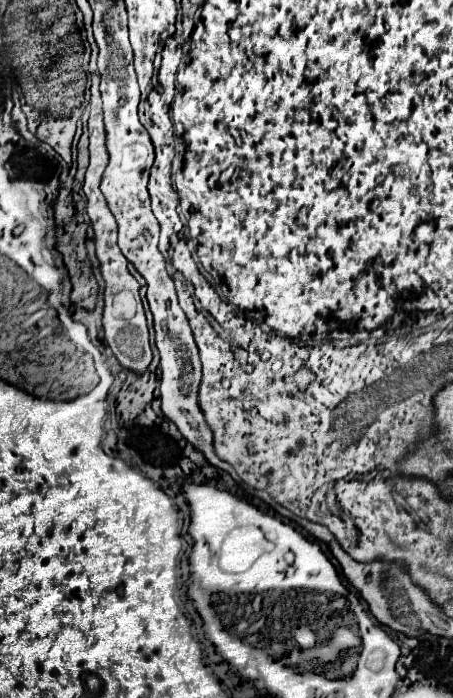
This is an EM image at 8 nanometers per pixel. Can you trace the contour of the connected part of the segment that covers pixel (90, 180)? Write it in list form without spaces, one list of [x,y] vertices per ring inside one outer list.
[[[97,85],[91,87],[91,117],[89,117],[89,151],[91,151],[91,163],[87,167],[85,175],[85,185],[83,191],[87,195],[87,213],[91,217],[91,227],[95,229],[95,247],[97,247],[97,257],[101,261],[101,273],[107,283],[105,287],[105,311],[103,311],[103,327],[105,327],[105,341],[109,343],[111,351],[115,353],[117,361],[133,371],[133,373],[145,373],[147,367],[153,361],[153,353],[149,347],[149,329],[145,321],[145,313],[141,311],[141,297],[139,297],[139,283],[137,279],[129,273],[127,265],[129,261],[117,247],[117,223],[115,217],[109,213],[109,207],[105,205],[105,197],[99,189],[103,169],[109,161],[107,149],[105,149],[105,127],[103,127],[103,111],[101,111],[101,97]]]

